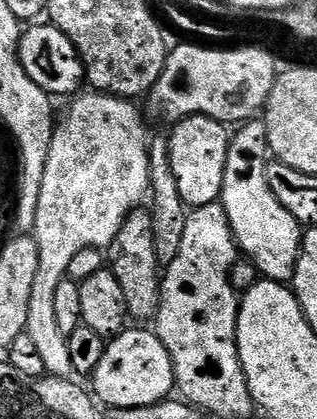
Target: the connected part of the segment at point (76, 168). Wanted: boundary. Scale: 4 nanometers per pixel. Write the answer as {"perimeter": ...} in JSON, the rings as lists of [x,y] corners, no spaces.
{"perimeter":[[[100,92],[82,93],[74,97],[65,114],[65,119],[53,127],[53,139],[39,189],[38,208],[31,236],[39,248],[39,272],[35,272],[35,285],[31,288],[31,304],[27,308],[25,329],[34,341],[45,365],[46,375],[54,378],[69,378],[74,373],[68,337],[59,332],[55,321],[55,288],[67,277],[71,260],[83,248],[104,251],[119,236],[126,216],[150,197],[149,186],[149,142],[145,138],[145,126],[141,123],[138,103],[128,98],[117,98],[113,94]]]}

